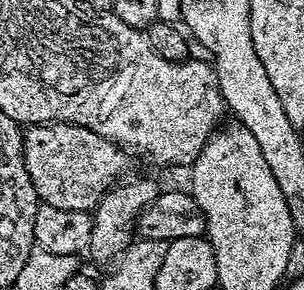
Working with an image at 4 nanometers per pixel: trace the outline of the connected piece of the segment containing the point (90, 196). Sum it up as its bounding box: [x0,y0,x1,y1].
[23,122,130,212]

